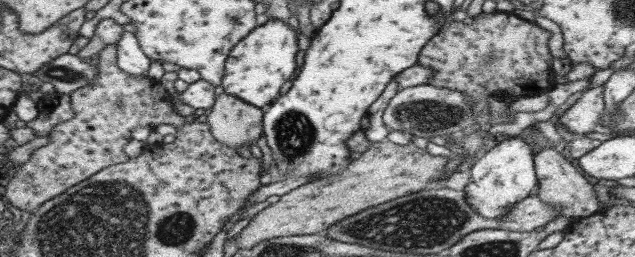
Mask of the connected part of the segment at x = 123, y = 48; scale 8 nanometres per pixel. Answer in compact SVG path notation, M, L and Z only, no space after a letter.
M124 31L120 35L120 39L114 44L116 44L116 65L118 69L132 75L132 77L146 76L151 59L144 55L140 49L136 36Z

